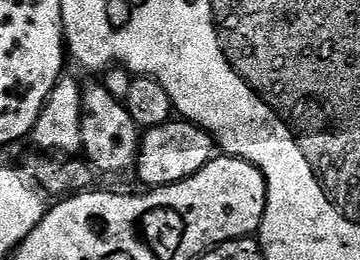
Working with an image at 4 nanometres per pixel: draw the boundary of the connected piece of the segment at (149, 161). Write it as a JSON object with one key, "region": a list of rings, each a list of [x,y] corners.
{"region":[[[172,119],[161,127],[153,127],[142,134],[137,170],[139,169],[140,179],[147,184],[144,186],[172,185],[197,175],[197,171],[201,171],[215,156],[215,139],[207,130],[186,119]]]}

